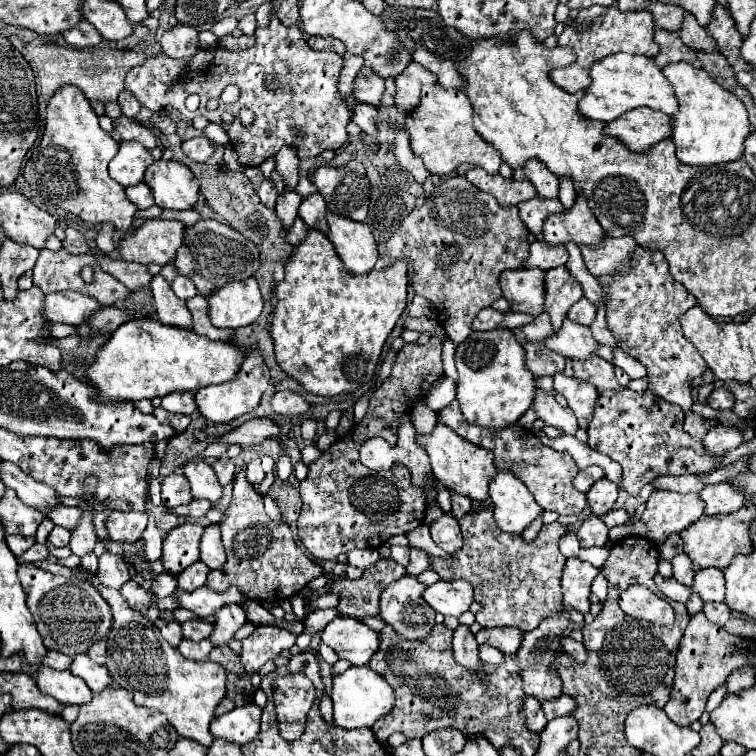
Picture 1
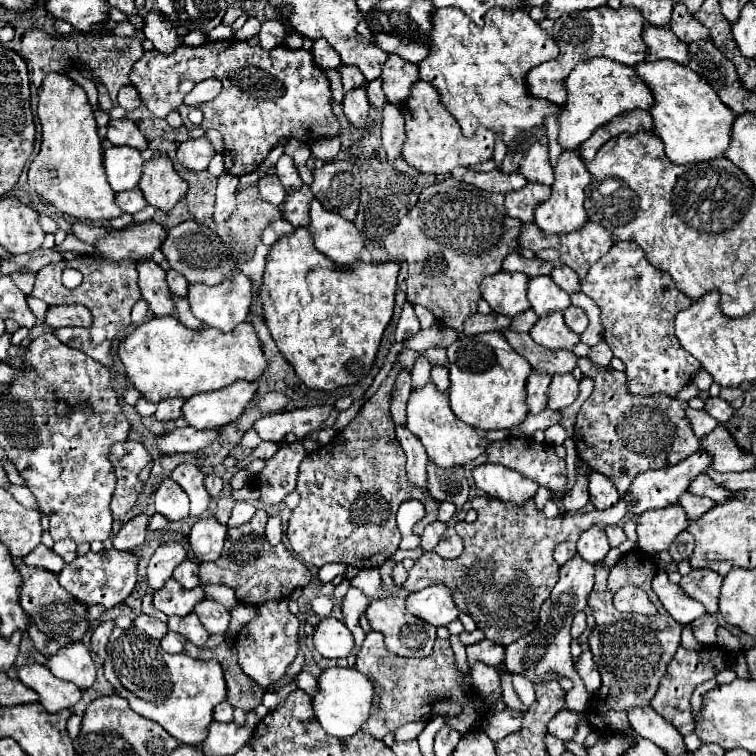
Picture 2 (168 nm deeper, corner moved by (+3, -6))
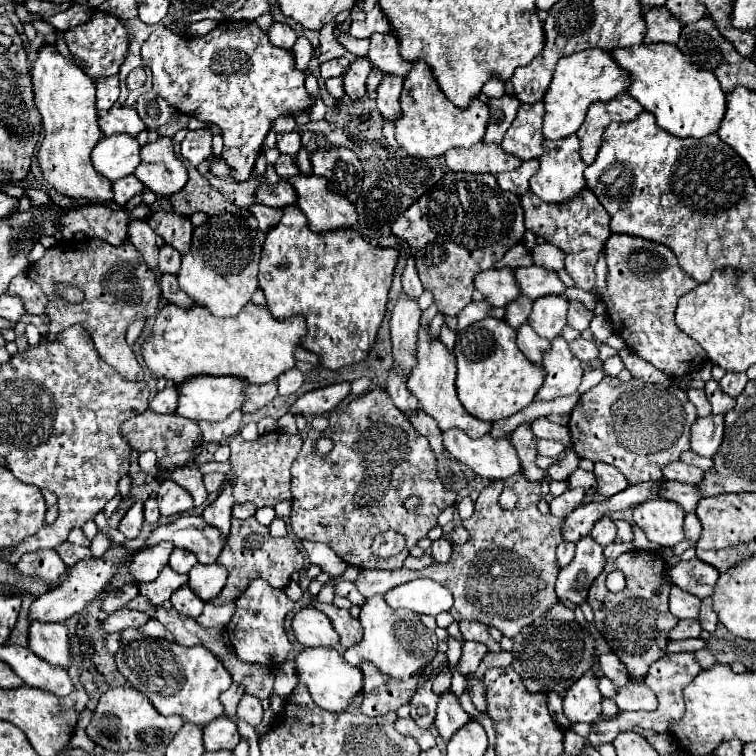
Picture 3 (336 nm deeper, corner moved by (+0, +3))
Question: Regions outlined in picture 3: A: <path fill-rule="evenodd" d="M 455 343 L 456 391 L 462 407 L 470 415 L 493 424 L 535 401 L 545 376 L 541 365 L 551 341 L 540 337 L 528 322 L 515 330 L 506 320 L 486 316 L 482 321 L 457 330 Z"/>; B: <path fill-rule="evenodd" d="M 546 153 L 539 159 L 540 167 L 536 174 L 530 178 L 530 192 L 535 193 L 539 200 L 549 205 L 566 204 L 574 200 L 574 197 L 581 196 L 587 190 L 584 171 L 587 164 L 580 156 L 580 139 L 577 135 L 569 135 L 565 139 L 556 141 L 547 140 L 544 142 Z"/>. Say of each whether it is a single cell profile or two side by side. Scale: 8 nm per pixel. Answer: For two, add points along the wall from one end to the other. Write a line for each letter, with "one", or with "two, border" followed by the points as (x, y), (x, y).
A: two, border (517, 330), (515, 341), (517, 348), (531, 363), (540, 368)
B: one

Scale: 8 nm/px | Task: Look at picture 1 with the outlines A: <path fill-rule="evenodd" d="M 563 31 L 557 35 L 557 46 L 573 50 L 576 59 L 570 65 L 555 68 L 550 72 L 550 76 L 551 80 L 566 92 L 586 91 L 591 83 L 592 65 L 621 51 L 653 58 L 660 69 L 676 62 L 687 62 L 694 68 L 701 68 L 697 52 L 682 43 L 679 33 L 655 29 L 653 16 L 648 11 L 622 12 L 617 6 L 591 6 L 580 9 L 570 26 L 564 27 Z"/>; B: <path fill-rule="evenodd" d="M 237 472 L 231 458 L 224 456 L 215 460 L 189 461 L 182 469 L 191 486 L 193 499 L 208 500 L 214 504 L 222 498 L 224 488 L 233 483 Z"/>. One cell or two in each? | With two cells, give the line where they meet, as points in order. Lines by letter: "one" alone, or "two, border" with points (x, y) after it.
A: two, border (655, 29), (653, 39), (659, 48), (659, 52), (654, 58)
B: two, border (211, 462), (210, 465), (218, 481), (224, 487)

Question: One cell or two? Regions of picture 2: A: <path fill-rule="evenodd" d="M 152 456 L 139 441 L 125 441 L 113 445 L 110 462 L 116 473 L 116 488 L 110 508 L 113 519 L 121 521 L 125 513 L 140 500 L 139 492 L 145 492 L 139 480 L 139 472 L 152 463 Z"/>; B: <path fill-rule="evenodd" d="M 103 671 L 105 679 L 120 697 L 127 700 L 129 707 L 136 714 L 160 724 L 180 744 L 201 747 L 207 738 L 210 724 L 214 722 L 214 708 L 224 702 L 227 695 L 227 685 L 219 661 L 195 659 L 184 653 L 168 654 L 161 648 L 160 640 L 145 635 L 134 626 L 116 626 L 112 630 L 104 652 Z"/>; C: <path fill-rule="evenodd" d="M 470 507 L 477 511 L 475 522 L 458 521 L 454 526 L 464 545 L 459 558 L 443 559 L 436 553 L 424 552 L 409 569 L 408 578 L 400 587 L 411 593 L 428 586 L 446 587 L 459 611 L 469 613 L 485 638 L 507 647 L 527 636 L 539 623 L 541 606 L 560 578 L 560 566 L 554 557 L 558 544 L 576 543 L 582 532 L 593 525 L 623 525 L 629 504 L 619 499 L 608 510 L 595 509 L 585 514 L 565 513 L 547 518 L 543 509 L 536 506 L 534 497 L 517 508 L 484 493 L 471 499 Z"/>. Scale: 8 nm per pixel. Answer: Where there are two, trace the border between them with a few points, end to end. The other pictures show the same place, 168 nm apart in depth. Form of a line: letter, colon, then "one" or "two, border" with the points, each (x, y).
A: one
B: one
C: one

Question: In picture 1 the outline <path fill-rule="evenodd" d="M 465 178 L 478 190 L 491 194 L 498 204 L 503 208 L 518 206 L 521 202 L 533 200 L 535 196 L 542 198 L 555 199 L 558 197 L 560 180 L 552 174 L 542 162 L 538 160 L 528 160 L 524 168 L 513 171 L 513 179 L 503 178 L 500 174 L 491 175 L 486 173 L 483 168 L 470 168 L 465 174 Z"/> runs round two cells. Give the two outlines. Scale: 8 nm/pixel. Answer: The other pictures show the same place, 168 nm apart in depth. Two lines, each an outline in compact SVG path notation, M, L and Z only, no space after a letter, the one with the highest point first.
M528 160L524 168L514 170L513 179L532 183L537 195L542 198L555 199L558 197L560 180L538 160Z
M480 167L470 168L465 178L478 190L491 194L503 208L518 206L521 202L533 200L537 196L532 183L503 178L500 174L491 175Z

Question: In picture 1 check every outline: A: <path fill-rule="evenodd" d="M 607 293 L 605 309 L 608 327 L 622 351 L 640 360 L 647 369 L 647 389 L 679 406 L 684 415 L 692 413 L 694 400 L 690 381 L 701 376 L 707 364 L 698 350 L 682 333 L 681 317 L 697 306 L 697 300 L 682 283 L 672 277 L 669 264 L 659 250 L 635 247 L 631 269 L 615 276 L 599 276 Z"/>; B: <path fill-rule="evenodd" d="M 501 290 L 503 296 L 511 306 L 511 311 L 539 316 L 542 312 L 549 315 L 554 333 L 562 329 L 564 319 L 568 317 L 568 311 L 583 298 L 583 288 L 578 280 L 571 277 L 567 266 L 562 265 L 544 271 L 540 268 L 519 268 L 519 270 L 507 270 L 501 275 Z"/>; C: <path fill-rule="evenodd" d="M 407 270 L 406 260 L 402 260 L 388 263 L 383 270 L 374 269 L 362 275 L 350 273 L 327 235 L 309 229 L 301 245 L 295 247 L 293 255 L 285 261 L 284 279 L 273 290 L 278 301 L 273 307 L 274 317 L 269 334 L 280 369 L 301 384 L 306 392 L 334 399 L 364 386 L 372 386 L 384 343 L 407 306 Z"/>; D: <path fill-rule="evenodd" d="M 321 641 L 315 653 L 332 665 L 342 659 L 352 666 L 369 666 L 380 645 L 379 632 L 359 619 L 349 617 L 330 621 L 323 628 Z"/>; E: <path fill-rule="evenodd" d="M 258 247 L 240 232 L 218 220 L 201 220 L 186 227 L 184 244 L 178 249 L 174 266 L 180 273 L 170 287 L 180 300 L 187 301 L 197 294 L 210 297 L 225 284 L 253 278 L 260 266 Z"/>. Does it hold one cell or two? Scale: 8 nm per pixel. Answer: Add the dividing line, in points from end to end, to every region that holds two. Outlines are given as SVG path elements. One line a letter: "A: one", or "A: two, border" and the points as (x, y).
A: one
B: two, border (545, 271), (543, 304), (545, 310)
C: one
D: two, border (322, 643), (325, 643), (340, 658)
E: two, border (179, 275), (187, 277), (199, 293)

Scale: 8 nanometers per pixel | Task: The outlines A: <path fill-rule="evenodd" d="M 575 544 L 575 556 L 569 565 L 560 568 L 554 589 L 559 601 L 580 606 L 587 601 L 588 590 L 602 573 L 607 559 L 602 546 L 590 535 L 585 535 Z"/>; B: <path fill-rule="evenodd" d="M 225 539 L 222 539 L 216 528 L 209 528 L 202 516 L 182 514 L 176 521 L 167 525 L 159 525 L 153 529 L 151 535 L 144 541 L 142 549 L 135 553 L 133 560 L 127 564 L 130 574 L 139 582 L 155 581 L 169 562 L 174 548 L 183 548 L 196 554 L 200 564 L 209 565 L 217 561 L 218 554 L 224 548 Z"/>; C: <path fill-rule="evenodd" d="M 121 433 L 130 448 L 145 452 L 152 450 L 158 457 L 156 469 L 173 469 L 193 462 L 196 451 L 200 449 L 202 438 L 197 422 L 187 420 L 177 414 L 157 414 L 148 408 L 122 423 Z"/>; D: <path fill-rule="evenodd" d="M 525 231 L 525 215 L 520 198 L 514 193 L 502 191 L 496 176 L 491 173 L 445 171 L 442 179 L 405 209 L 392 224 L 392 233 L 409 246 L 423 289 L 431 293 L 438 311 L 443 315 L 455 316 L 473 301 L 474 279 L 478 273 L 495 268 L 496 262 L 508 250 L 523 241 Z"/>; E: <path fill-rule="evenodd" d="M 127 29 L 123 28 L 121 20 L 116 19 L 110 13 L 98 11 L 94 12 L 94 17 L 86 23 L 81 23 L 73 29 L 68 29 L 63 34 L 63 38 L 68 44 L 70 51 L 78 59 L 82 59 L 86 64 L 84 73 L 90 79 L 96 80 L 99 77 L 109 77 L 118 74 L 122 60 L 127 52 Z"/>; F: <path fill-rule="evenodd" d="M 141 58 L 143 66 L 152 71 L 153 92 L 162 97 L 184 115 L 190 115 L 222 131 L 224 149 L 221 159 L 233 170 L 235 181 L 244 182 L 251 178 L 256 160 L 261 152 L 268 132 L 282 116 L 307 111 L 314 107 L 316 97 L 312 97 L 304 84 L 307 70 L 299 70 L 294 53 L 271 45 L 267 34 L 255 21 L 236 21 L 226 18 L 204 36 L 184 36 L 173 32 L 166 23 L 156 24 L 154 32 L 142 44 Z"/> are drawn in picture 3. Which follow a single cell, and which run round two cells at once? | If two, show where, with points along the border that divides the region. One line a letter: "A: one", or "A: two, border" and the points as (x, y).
A: one
B: two, border (175, 547), (168, 540), (161, 540), (142, 549)
C: one
D: one
E: one
F: one

